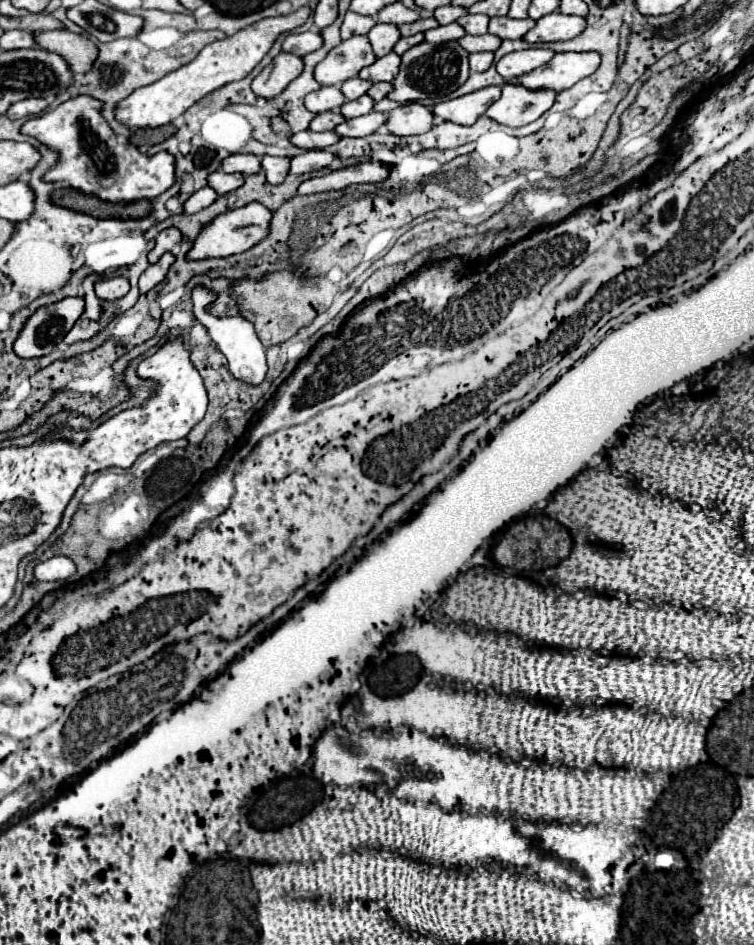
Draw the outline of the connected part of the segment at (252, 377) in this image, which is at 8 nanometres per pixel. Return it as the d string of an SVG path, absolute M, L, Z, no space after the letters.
M197 286L197 288L193 290L193 312L195 312L195 318L207 328L207 332L209 332L209 336L213 338L213 342L217 344L217 348L227 356L231 374L233 374L237 380L245 382L245 384L259 386L259 384L265 380L265 374L267 374L265 346L263 346L261 340L257 338L253 324L247 322L245 318L241 318L241 316L233 316L233 318L215 318L215 316L207 314L207 312L205 312L205 306L211 304L213 300L215 300L215 294L213 294L211 290Z

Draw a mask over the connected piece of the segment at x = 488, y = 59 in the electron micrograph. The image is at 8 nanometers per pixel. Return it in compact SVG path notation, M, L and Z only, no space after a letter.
M491 52L469 54L469 66L471 66L471 72L485 72L491 64L493 64L493 54L491 54Z

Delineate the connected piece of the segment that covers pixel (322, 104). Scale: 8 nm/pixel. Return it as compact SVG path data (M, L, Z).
M321 86L319 90L305 96L305 108L313 114L339 110L343 104L345 104L345 96L337 86Z

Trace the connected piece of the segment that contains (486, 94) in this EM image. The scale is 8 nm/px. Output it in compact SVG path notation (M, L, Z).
M487 86L471 94L433 106L433 114L439 120L457 122L457 124L473 124L481 114L485 114L485 110L495 100L499 100L499 96L501 96L501 86Z

